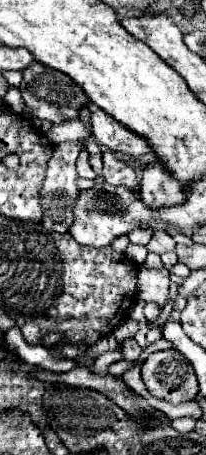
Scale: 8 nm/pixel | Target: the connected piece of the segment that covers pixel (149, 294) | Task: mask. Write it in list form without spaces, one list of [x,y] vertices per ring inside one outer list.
[[[139,269],[139,281],[137,281],[137,295],[143,301],[153,301],[165,307],[167,295],[169,295],[169,271],[167,269]]]

